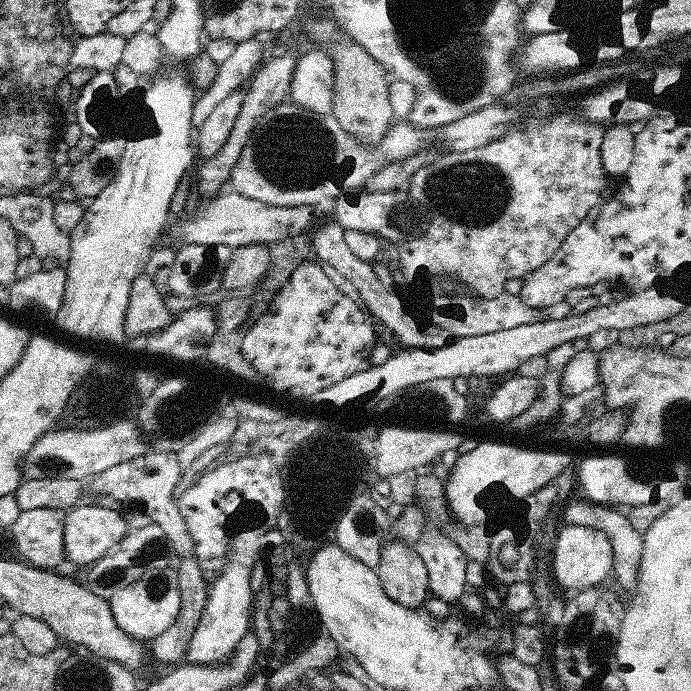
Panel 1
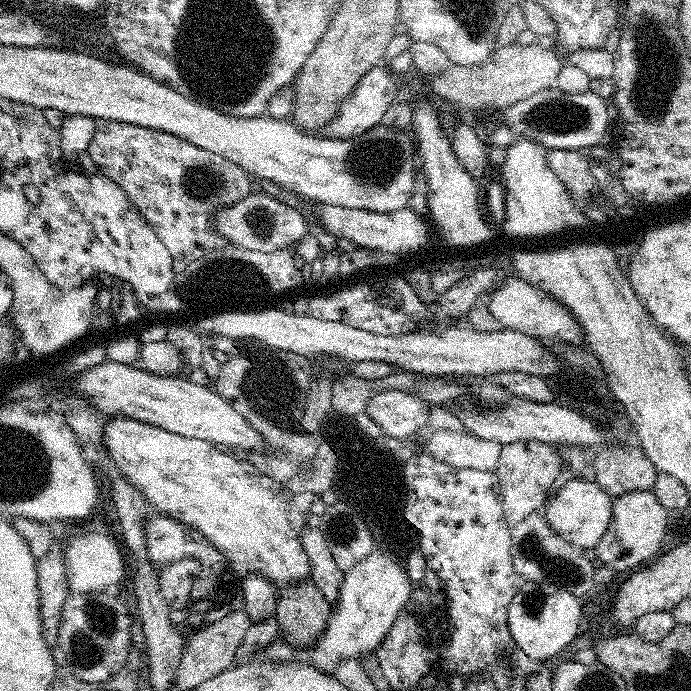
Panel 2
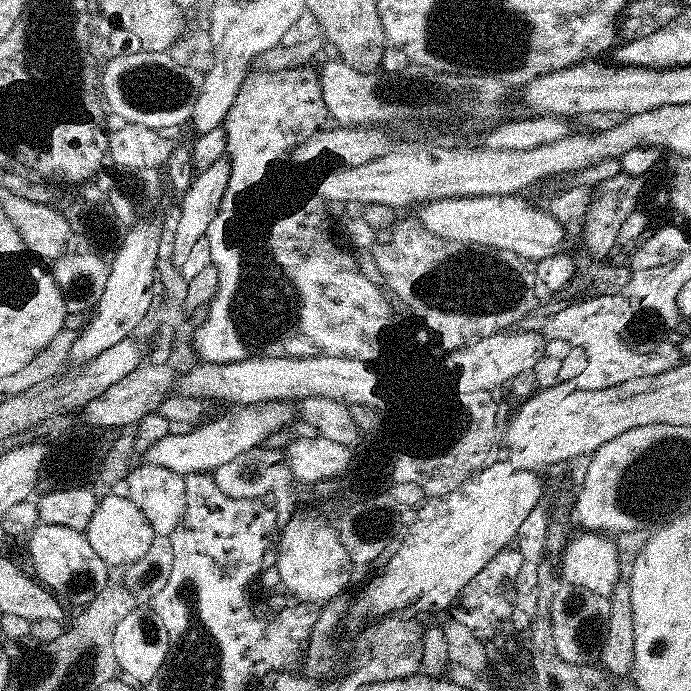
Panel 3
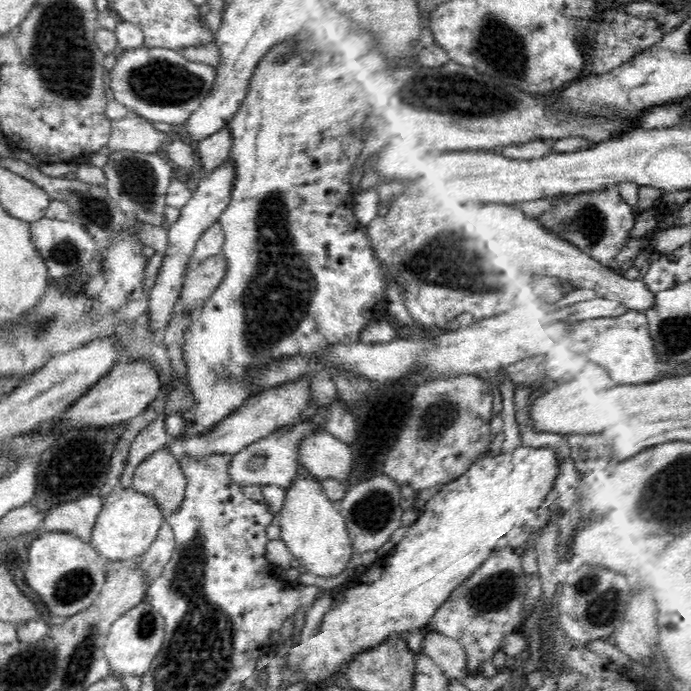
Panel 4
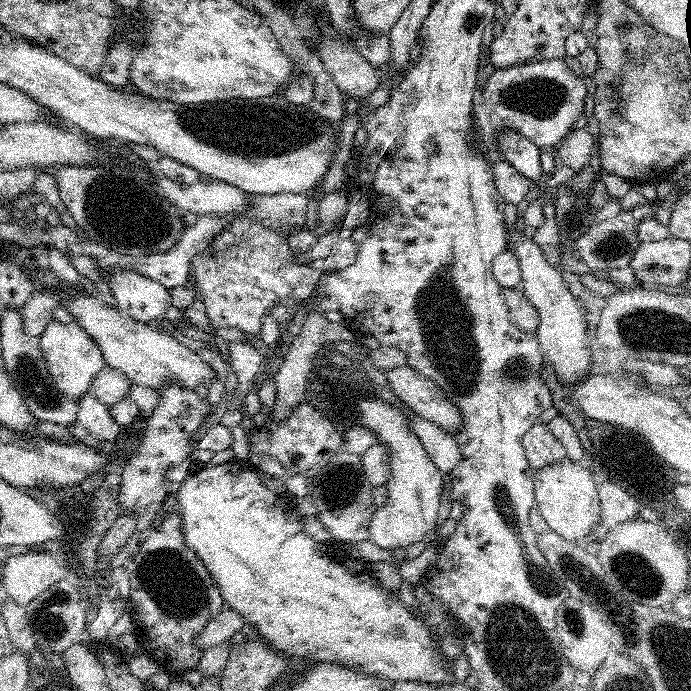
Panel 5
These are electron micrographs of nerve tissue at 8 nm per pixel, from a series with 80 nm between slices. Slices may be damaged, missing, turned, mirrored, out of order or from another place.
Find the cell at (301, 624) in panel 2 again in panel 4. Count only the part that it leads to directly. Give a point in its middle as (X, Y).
(388, 674)

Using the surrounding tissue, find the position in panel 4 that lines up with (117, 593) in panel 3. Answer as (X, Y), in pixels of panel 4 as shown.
(111, 590)

